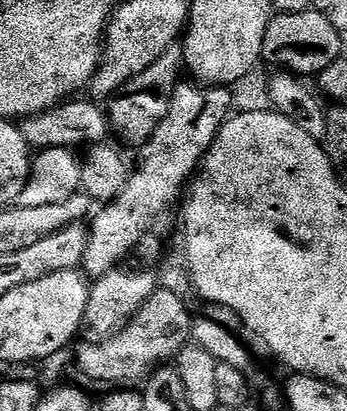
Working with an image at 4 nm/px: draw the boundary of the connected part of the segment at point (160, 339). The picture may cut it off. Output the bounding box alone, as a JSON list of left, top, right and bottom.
[76,287,194,395]

